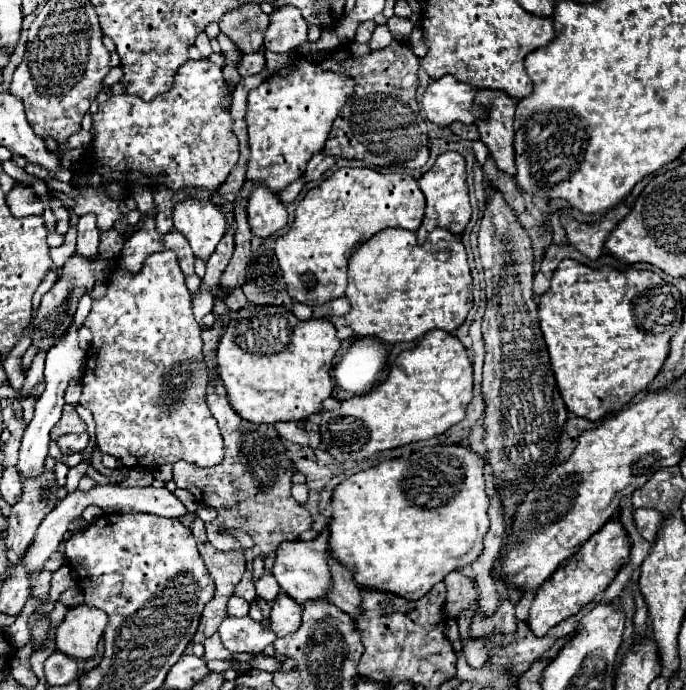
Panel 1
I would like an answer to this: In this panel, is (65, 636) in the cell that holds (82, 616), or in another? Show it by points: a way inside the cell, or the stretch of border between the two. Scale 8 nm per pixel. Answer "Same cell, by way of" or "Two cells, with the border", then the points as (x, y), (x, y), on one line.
Same cell, by way of (72, 637)

